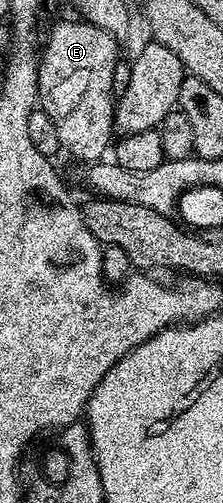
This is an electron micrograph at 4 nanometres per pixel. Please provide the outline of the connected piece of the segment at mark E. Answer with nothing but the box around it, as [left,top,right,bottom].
[38,19,121,163]

